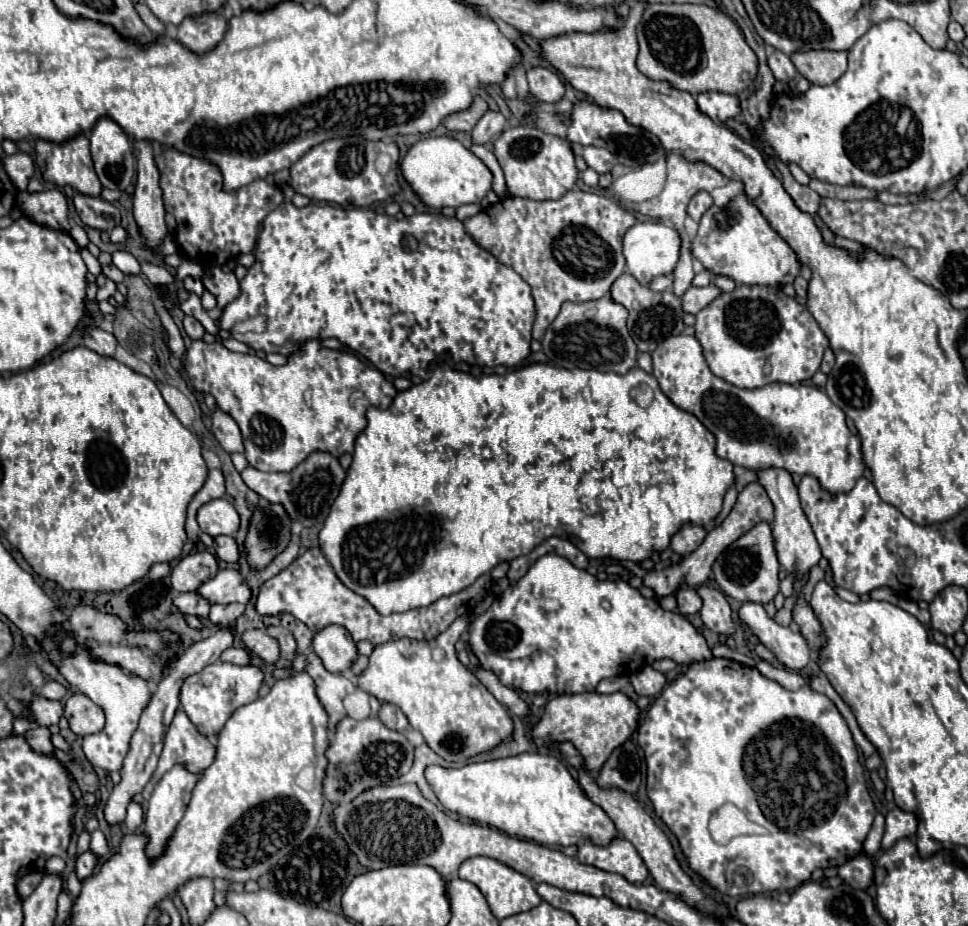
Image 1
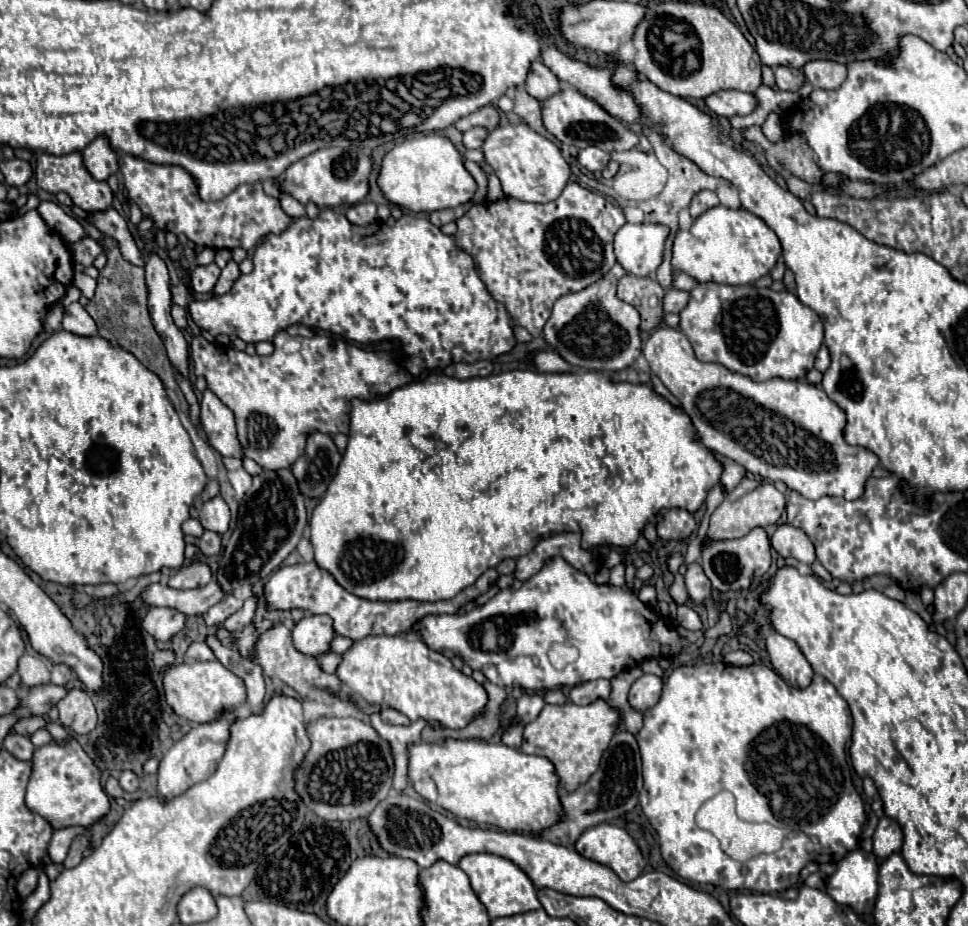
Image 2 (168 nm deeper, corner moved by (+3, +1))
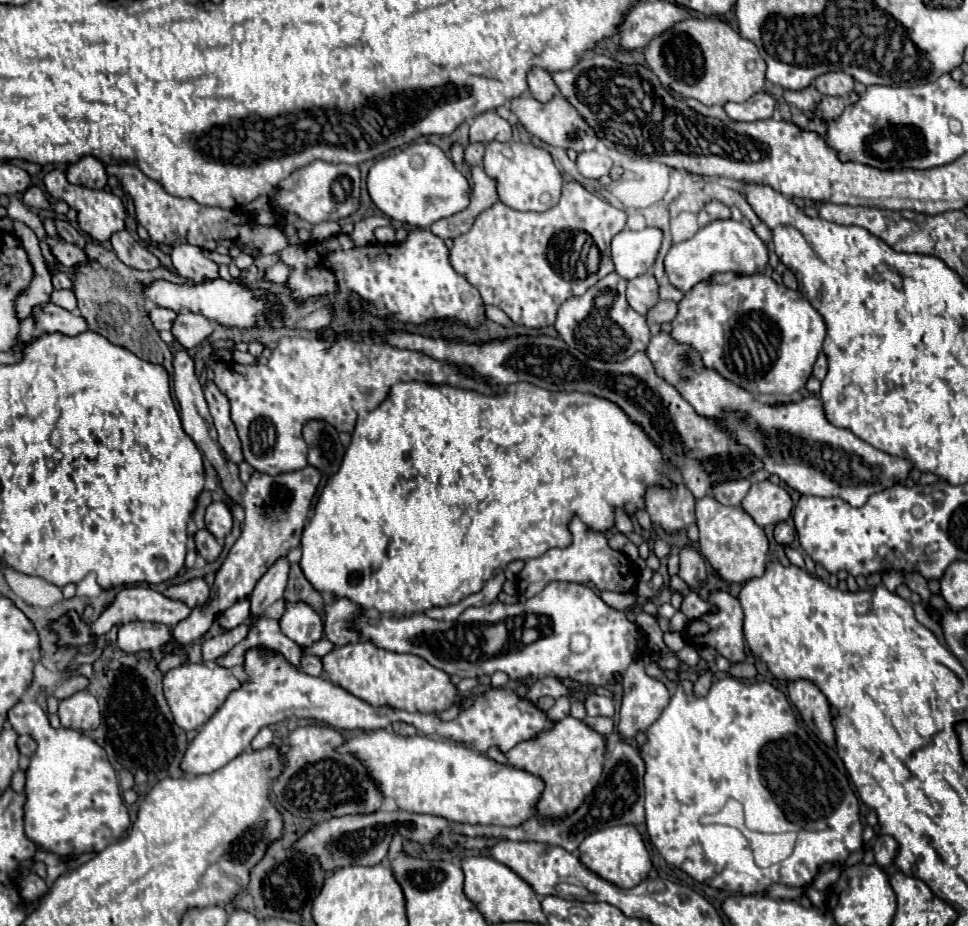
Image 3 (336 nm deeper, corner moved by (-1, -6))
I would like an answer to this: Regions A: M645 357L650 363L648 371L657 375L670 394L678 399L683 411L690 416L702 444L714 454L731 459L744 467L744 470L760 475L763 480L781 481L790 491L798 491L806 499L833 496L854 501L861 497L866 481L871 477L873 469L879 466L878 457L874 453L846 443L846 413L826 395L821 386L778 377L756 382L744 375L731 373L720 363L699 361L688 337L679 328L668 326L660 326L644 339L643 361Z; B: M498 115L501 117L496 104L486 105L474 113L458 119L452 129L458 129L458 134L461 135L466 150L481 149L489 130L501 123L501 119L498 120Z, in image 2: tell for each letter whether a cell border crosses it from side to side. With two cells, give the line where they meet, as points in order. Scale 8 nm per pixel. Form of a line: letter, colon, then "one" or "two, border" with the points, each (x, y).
A: one
B: two, border (488, 130), (478, 125), (466, 130), (461, 135)

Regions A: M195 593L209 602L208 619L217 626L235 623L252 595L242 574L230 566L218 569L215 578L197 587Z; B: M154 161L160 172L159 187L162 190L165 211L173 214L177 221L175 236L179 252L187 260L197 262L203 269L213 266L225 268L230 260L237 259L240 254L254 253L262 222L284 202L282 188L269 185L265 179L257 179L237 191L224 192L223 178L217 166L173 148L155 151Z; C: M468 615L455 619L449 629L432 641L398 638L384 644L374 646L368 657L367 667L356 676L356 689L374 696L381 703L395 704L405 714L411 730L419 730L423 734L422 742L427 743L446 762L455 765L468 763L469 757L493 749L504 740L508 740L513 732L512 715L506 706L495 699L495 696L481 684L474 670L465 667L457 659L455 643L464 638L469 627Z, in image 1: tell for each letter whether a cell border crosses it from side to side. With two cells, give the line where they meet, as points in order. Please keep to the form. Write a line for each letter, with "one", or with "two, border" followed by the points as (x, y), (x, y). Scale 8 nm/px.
A: two, border (210, 605), (233, 601), (245, 605)
B: one
C: one

